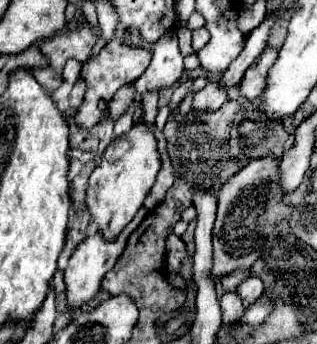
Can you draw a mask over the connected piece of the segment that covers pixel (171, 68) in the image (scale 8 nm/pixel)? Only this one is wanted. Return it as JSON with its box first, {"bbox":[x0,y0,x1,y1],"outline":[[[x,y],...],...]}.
{"bbox":[134,31,184,96],"outline":[[[176,31],[168,33],[168,37],[162,37],[156,45],[148,45],[146,49],[152,49],[152,63],[148,69],[138,77],[134,83],[136,96],[142,96],[148,91],[162,91],[170,89],[174,83],[180,81],[184,73],[182,55],[178,51],[178,39]]]}

